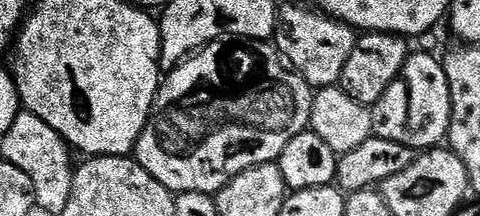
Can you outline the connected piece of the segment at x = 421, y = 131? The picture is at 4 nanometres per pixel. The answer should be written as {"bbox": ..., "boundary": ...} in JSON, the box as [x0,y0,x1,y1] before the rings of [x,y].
{"bbox":[372,52,452,151],"boundary":[[[410,52],[403,71],[399,71],[391,87],[383,91],[379,103],[372,106],[373,136],[403,143],[415,151],[428,151],[448,138],[452,106],[444,64],[429,53]]]}

